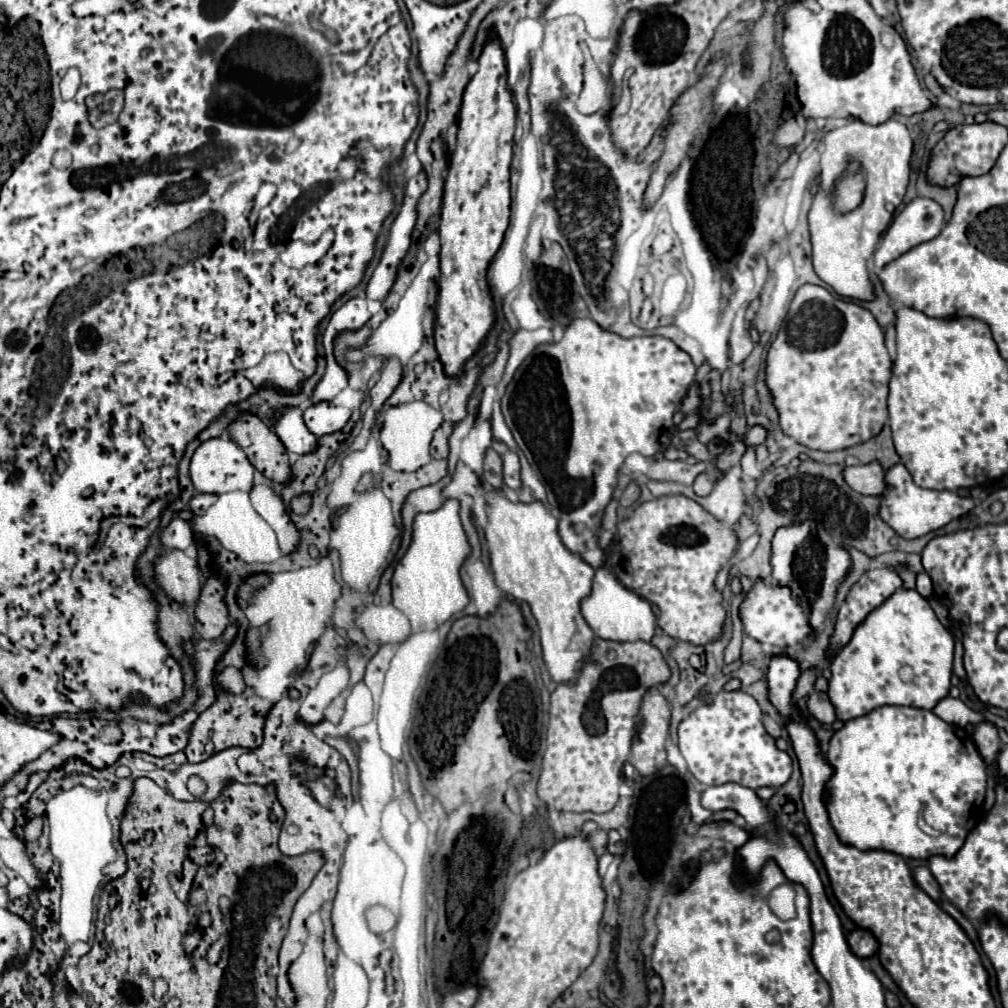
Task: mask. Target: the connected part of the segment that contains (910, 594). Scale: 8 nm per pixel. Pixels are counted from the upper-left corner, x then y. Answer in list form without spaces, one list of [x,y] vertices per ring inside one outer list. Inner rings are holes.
[[[917,590],[895,592],[895,596],[891,596],[891,600],[885,600],[879,608],[875,608],[875,612],[871,612],[871,616],[867,616],[867,620],[855,630],[851,644],[847,644],[847,648],[843,648],[835,656],[835,660],[831,662],[833,676],[829,680],[827,696],[835,708],[837,718],[847,722],[851,718],[869,714],[871,710],[885,706],[885,704],[933,710],[939,700],[949,696],[953,674],[953,646],[955,646],[953,636],[937,620],[933,608]],[[903,666],[913,668],[913,680],[911,682],[903,682],[899,678],[899,670]]]

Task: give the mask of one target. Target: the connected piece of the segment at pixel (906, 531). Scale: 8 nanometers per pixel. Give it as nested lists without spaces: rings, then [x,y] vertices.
[[[901,462],[887,470],[885,484],[887,484],[887,492],[881,496],[879,514],[903,538],[919,538],[919,536],[925,536],[925,534],[929,534],[933,530],[939,530],[945,524],[949,524],[953,518],[965,516],[975,506],[975,500],[971,496],[961,498],[959,494],[955,494],[951,490],[925,490],[925,488],[919,488]]]

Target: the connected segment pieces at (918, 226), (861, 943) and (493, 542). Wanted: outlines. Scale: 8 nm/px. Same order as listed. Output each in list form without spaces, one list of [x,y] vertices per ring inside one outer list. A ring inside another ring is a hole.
[[[913,198],[895,218],[893,224],[887,228],[887,232],[881,238],[881,244],[875,252],[875,266],[883,268],[889,262],[893,262],[895,258],[899,258],[901,254],[905,254],[907,250],[911,250],[913,246],[919,246],[923,242],[933,240],[941,228],[943,228],[943,208],[935,202],[935,200],[927,200],[927,198]]]
[[[855,928],[853,932],[849,932],[847,936],[849,948],[859,956],[859,958],[871,958],[877,952],[877,940],[873,938],[873,934],[869,930],[863,928]]]
[[[489,488],[485,492],[487,512],[487,550],[495,584],[511,598],[523,600],[531,606],[539,624],[543,646],[543,660],[551,678],[559,682],[573,682],[579,676],[581,662],[591,654],[595,634],[579,612],[579,602],[591,592],[595,570],[579,554],[565,548],[557,532],[557,518],[543,506],[543,502],[511,502]]]

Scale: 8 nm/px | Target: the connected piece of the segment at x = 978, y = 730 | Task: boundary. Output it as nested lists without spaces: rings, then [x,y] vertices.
[[[985,720],[985,722],[979,722],[979,724],[975,726],[973,738],[975,738],[977,750],[979,750],[979,754],[983,756],[983,760],[985,760],[985,762],[993,762],[993,760],[997,758],[999,746],[1001,746],[995,724],[991,724],[991,722],[987,722],[987,720]]]

